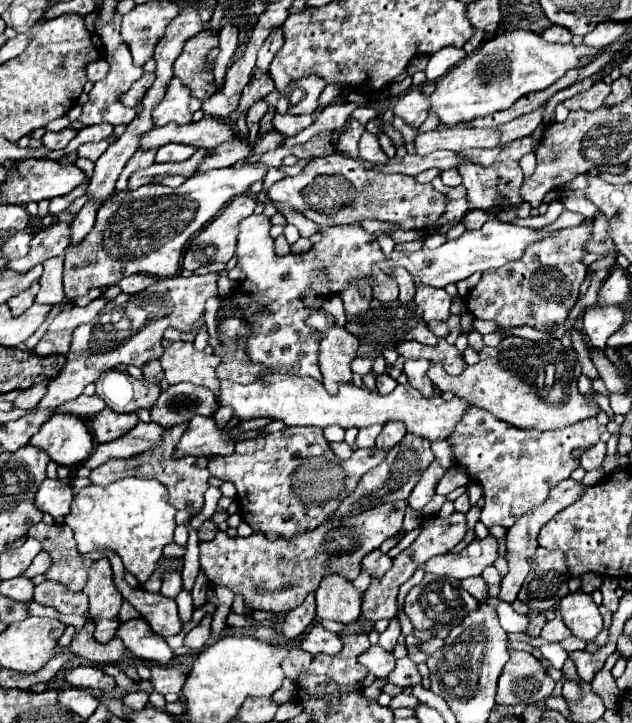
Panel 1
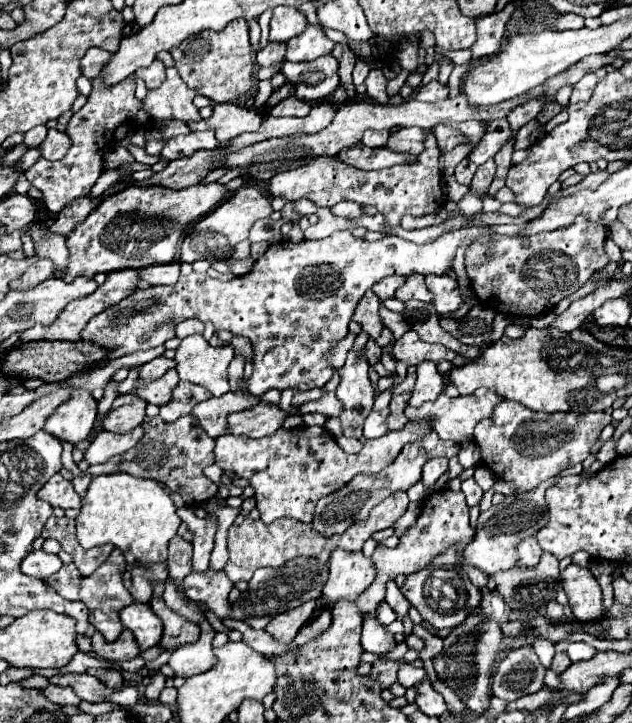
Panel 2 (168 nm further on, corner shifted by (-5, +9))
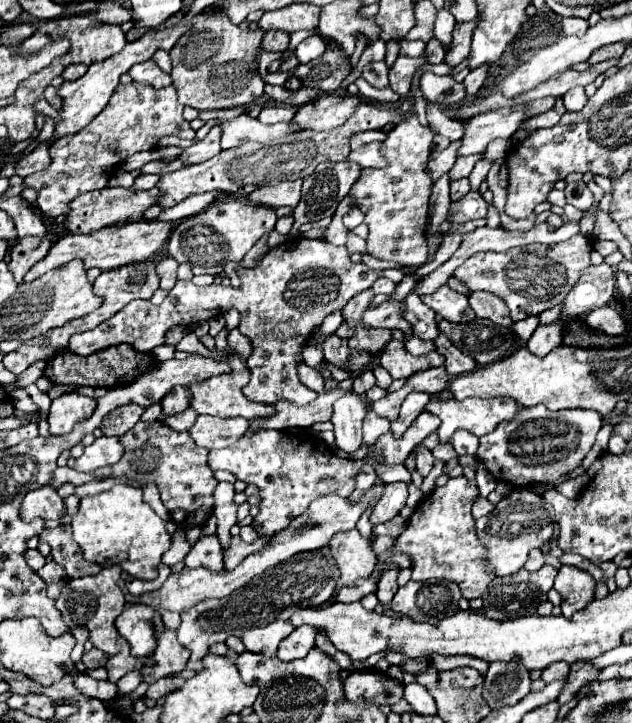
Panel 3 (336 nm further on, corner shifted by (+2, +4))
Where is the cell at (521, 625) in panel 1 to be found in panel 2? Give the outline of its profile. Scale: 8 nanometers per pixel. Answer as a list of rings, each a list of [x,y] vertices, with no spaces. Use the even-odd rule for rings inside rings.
[[[570,643],[566,653],[572,661],[582,661],[582,659],[592,659],[596,655],[596,649],[586,643]]]

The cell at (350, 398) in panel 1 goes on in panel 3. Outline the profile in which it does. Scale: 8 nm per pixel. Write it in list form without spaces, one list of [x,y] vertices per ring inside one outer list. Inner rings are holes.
[[[435,398],[427,404],[427,410],[441,418],[441,426],[439,426],[437,434],[439,434],[439,442],[447,444],[447,442],[451,442],[451,434],[455,430],[467,430],[475,436],[485,436],[487,432],[495,430],[495,426],[499,422],[511,420],[521,410],[521,406],[513,398],[467,398],[463,402],[457,402],[457,400],[445,402],[445,400]]]

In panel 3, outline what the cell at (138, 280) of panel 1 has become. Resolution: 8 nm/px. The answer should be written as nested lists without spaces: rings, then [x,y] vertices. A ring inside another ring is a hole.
[[[163,258],[159,264],[157,264],[157,274],[159,274],[159,280],[161,280],[161,288],[163,290],[171,290],[177,282],[177,262],[173,258]]]

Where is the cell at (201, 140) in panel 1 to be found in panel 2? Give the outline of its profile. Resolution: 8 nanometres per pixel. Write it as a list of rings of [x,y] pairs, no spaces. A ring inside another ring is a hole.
[[[218,103],[214,107],[214,115],[210,119],[202,119],[200,123],[188,123],[192,131],[214,131],[220,143],[228,143],[234,137],[248,133],[248,131],[258,131],[258,127],[264,123],[266,117],[262,117],[254,109],[246,109],[238,103]]]

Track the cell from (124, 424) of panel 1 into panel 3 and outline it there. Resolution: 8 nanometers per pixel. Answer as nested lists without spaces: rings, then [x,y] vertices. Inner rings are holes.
[[[125,404],[125,406],[119,406],[115,410],[111,410],[105,418],[103,418],[103,424],[101,424],[101,432],[105,436],[123,436],[127,430],[131,430],[139,416],[143,414],[143,406],[139,404]]]

